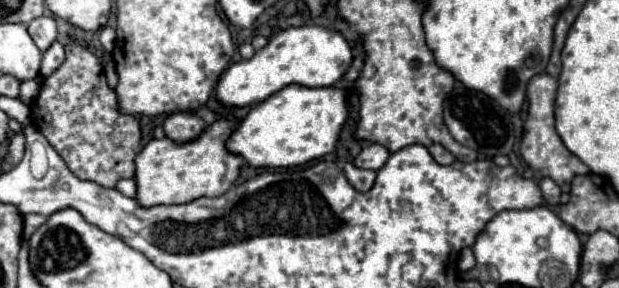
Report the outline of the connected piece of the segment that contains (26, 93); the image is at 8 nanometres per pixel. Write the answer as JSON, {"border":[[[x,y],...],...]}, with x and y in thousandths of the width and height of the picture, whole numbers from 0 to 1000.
{"border":[[[58,271],[58,278],[39,278],[36,292],[32,292],[32,326],[29,326],[29,340],[39,354],[39,361],[52,361],[55,347],[58,347],[58,333],[61,333],[61,313],[65,313],[65,278]]]}

